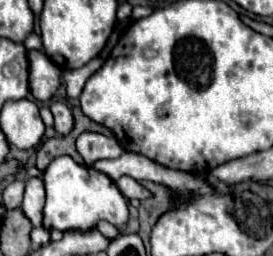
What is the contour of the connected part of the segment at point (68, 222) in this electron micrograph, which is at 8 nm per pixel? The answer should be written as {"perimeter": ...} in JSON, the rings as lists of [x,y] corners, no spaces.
{"perimeter":[[[59,156],[55,158],[45,174],[43,182],[47,178],[47,204],[43,208],[43,228],[45,230],[81,230],[89,232],[97,226],[99,220],[107,220],[119,228],[127,224],[129,212],[127,212],[127,200],[115,186],[115,182],[105,176],[103,172],[77,164],[71,156]]]}

